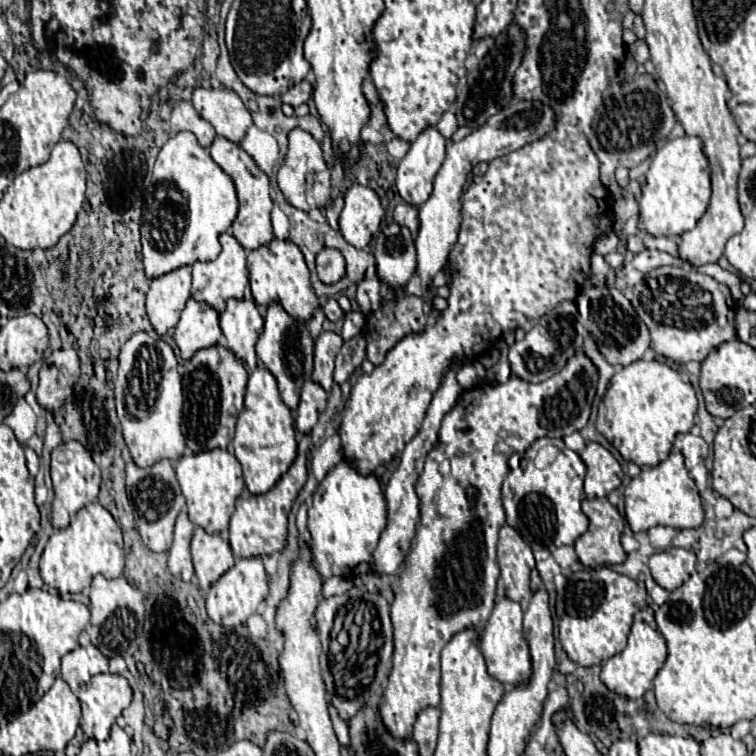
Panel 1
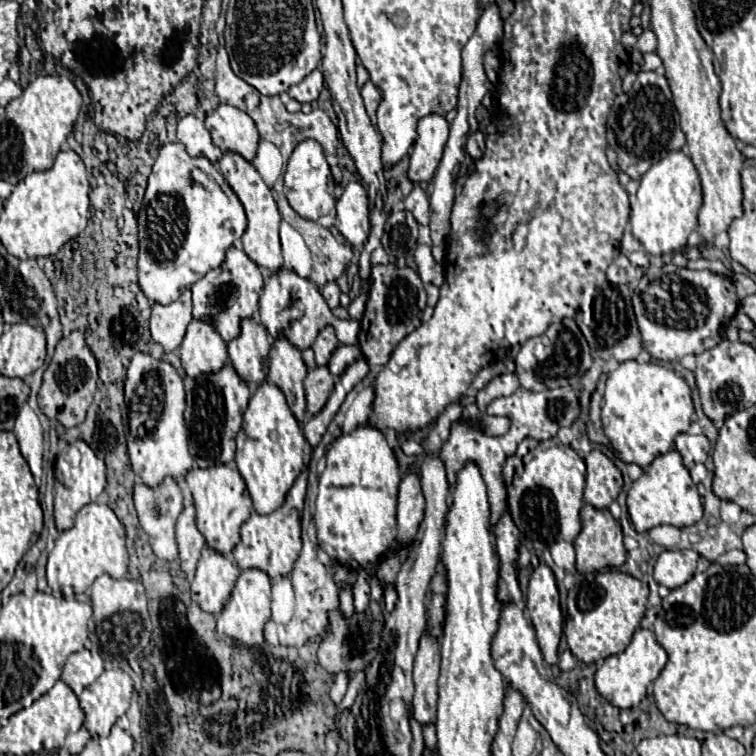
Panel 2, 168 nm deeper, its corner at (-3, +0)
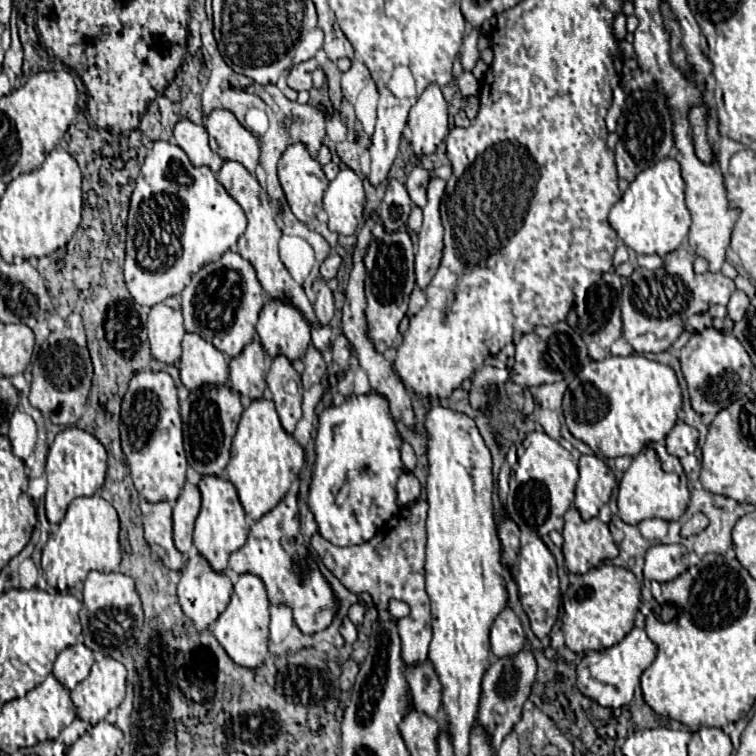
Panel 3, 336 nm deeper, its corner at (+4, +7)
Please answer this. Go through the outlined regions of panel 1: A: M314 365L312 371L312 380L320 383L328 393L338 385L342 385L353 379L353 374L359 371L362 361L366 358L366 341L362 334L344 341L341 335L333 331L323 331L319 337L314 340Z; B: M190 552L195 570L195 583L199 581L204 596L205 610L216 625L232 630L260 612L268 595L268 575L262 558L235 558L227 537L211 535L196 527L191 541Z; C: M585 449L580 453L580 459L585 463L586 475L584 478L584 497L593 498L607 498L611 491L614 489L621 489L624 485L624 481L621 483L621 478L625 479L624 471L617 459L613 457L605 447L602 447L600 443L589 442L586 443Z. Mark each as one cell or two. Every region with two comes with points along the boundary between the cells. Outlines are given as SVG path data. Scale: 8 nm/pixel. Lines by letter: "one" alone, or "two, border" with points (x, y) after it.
A: two, border (344, 341), (334, 359), (332, 380), (336, 385)
B: two, border (236, 558), (233, 564), (207, 590), (204, 596)
C: one

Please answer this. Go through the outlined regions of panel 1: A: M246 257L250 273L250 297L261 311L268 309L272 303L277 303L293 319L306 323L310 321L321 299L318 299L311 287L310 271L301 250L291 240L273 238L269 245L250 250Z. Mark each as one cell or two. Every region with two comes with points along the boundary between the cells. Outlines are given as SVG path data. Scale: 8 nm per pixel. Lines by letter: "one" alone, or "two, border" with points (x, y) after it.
A: one

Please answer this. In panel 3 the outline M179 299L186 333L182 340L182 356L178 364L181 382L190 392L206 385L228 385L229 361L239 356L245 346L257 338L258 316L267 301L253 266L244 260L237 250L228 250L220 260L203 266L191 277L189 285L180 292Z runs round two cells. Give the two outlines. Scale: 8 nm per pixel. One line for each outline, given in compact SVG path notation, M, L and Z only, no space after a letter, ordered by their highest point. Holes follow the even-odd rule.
M228 250L217 262L203 266L180 292L179 299L185 333L201 336L228 359L239 356L257 338L258 316L267 301L253 266L237 250Z
M186 333L182 340L182 356L178 364L181 382L190 392L202 386L228 385L229 361L213 344Z

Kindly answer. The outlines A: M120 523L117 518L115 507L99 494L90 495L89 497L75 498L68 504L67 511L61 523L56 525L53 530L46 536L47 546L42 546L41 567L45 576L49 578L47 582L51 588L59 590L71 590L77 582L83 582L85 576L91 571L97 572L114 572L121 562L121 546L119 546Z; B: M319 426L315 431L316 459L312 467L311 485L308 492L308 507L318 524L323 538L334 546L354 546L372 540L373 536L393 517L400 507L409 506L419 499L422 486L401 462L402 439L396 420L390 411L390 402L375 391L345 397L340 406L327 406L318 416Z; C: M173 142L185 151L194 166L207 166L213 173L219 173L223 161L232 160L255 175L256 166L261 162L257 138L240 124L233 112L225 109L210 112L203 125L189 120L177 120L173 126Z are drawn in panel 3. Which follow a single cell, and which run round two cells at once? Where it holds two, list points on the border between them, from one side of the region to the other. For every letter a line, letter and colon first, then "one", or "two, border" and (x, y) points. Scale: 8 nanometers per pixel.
A: one
B: two, border (405, 472), (397, 478), (395, 484), (396, 499), (399, 507)
C: two, border (203, 124), (208, 135), (209, 146), (224, 160)

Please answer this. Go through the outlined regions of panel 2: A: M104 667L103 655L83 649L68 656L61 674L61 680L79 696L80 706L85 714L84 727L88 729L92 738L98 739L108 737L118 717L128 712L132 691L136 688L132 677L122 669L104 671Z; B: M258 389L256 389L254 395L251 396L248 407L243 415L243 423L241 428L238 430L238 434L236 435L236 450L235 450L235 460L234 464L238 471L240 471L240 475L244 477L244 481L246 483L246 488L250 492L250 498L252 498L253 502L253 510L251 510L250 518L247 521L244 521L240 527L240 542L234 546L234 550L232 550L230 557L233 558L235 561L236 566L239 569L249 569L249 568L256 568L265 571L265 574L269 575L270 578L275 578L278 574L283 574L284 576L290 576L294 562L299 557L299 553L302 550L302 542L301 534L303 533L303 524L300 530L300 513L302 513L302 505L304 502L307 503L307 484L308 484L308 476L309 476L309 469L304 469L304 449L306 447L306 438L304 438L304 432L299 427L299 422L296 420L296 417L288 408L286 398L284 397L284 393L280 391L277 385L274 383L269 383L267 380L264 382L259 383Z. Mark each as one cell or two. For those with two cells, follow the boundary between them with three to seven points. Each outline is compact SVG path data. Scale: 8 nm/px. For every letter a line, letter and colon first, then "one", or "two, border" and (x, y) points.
A: two, border (104, 671), (90, 683), (79, 696)
B: two, border (304, 469), (293, 480), (279, 506), (266, 514), (261, 514), (254, 509)

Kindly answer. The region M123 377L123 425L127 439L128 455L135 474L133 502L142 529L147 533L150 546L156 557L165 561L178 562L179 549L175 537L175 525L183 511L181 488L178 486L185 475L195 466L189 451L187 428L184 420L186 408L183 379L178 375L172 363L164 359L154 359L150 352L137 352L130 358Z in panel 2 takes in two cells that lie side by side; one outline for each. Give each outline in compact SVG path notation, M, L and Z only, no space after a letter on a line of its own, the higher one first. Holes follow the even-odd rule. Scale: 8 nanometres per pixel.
M137 352L130 358L129 365L124 371L123 375L126 374L126 379L123 377L123 425L127 439L127 448L128 455L130 458L131 468L133 474L138 474L140 479L142 479L143 483L148 485L148 487L156 487L156 485L160 484L160 482L169 477L173 477L176 482L180 482L181 480L185 480L185 475L188 474L188 471L195 466L195 461L192 457L192 454L189 451L189 441L187 436L187 428L184 420L184 411L186 408L185 398L186 393L184 391L183 379L180 375L178 375L176 369L172 367L172 363L165 361L164 359L154 359L150 352Z
M135 474L133 485L133 502L137 511L142 529L147 533L150 546L156 557L165 561L178 562L179 549L175 537L175 525L180 512L183 511L183 501L179 482L173 477L167 476L156 487L148 487L140 479L138 474Z

